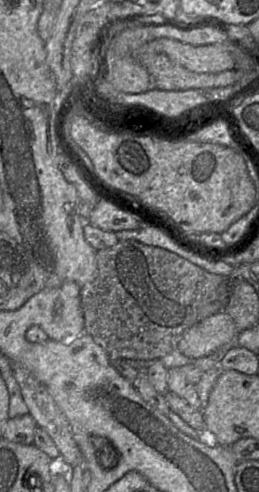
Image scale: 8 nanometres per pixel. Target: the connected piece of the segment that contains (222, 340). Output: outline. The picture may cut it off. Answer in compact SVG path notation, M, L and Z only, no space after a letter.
M225 311L217 312L190 327L177 349L186 357L205 357L228 344L236 346L239 330Z

